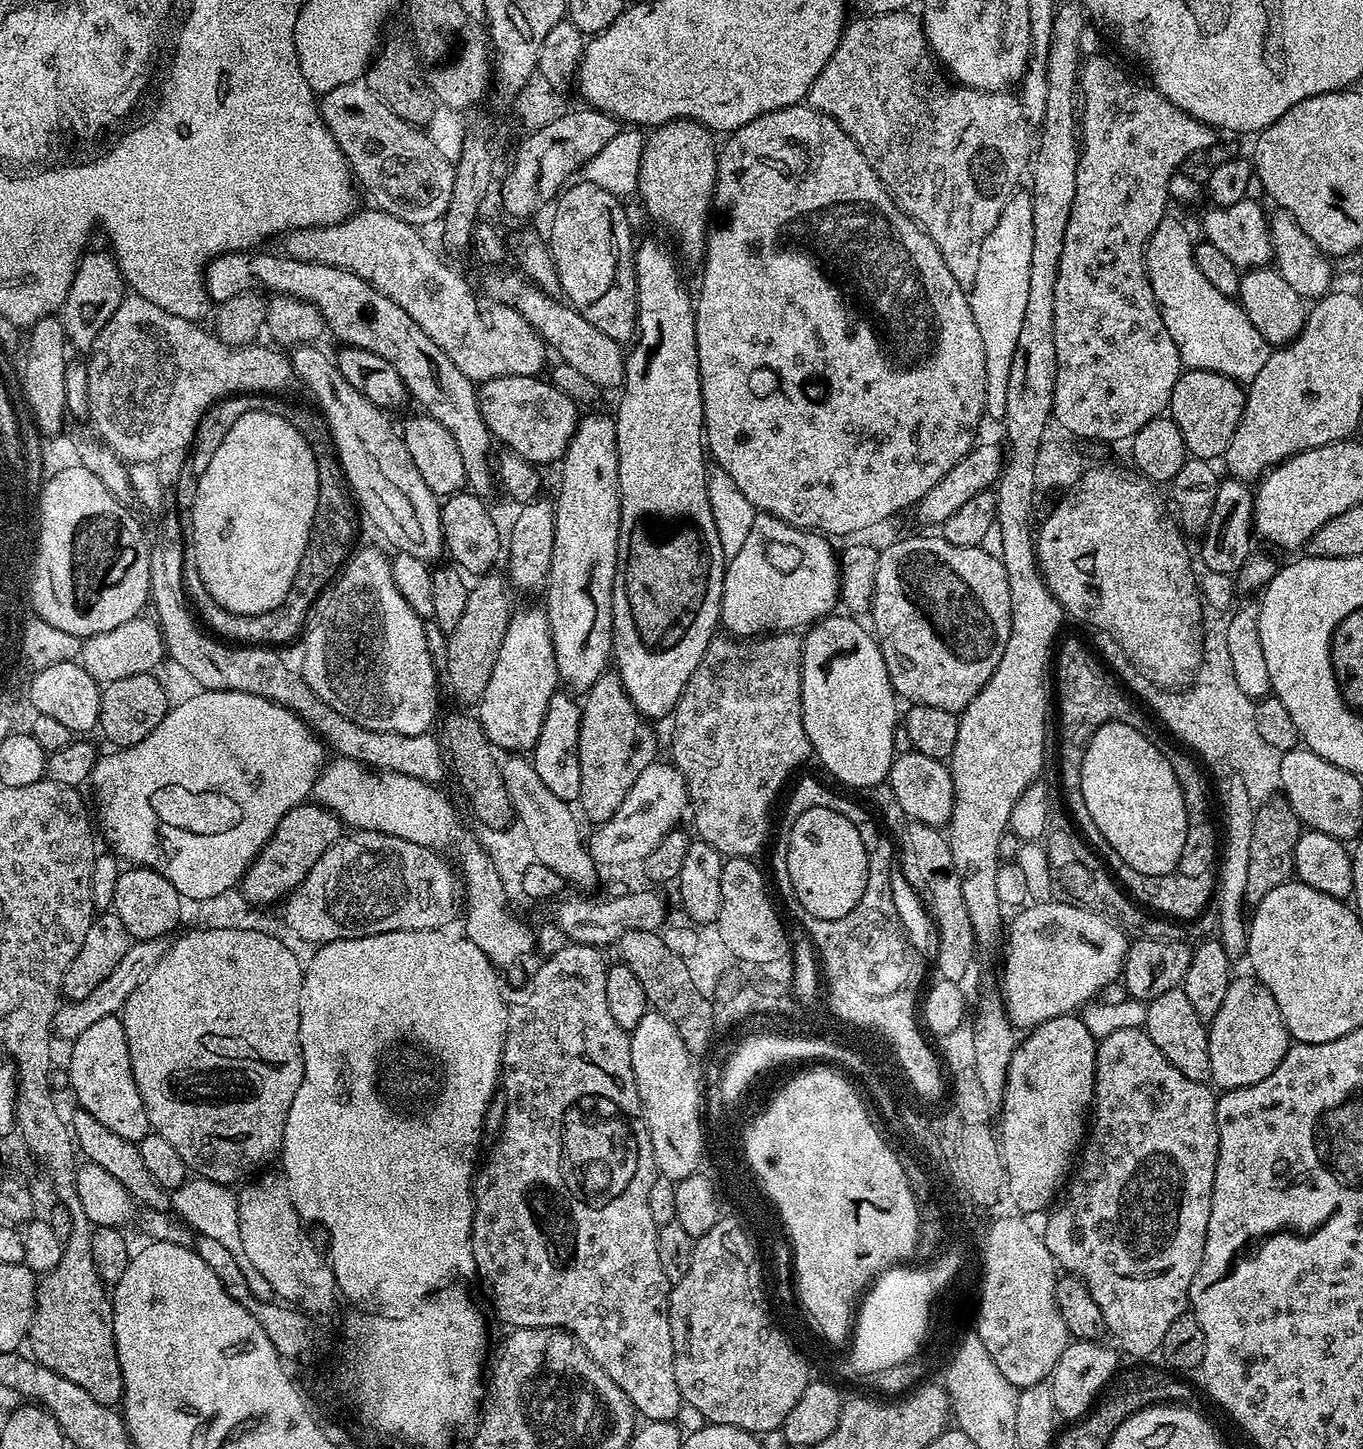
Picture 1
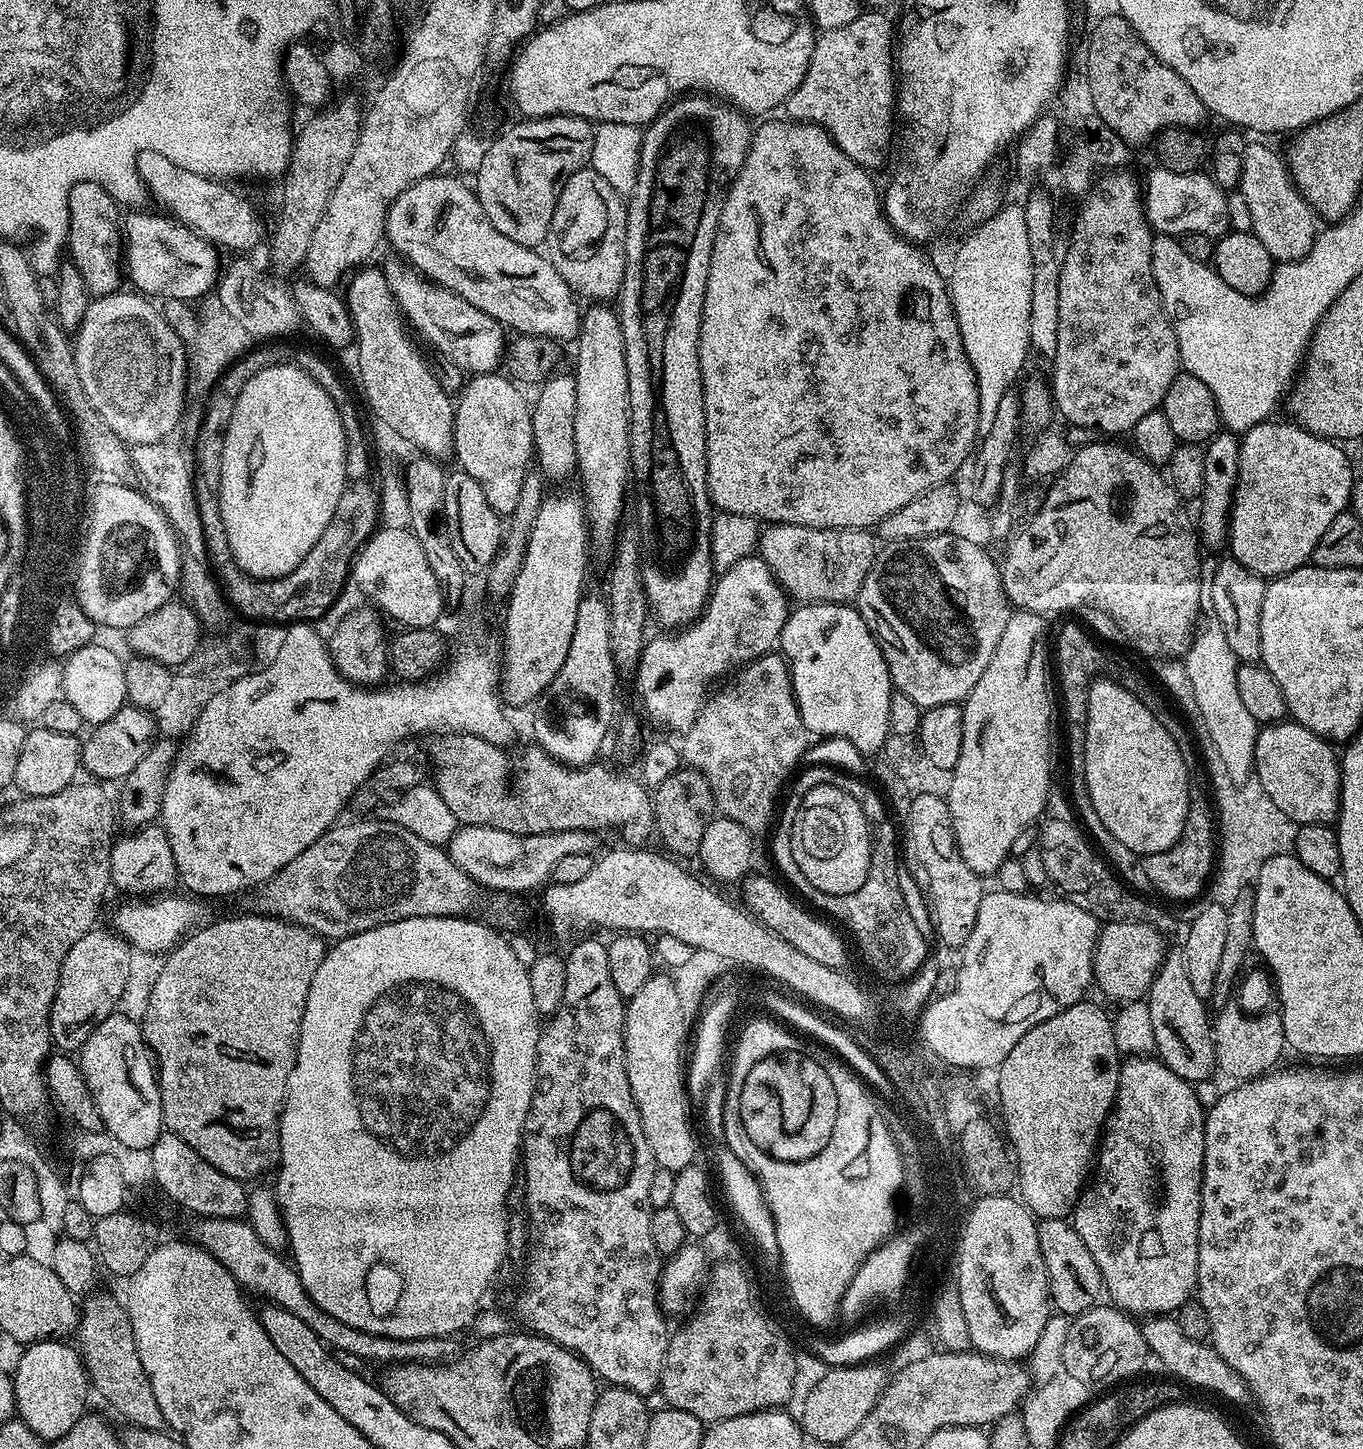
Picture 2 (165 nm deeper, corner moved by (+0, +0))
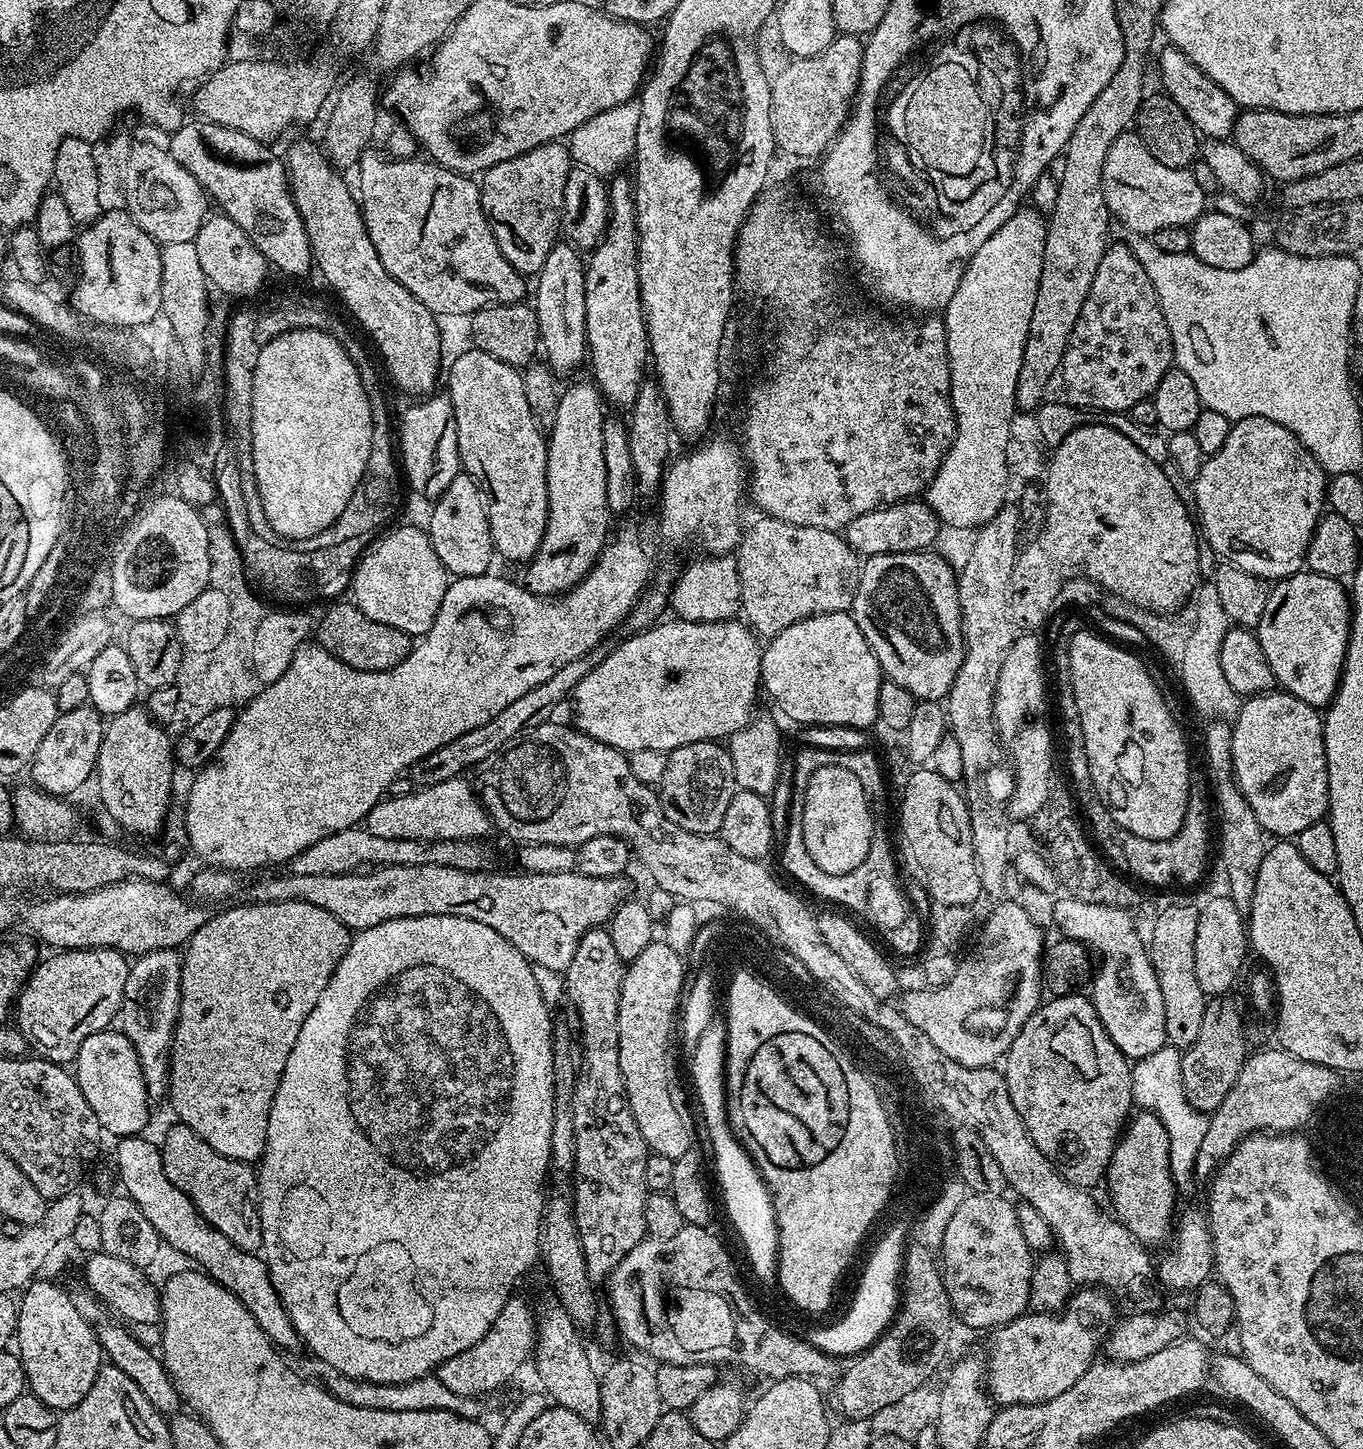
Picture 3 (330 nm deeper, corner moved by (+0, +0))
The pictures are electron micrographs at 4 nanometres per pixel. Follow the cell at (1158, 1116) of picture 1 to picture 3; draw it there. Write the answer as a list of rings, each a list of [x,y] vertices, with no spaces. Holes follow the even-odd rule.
[[[1137,1111],[1123,1129],[1120,1139],[1116,1142],[1112,1161],[1108,1163],[1107,1184],[1108,1196],[1112,1199],[1111,1211],[1141,1244],[1163,1245],[1173,1235],[1174,1217],[1178,1212],[1178,1185],[1170,1170],[1170,1138],[1166,1134],[1166,1126],[1162,1126],[1162,1122],[1154,1113]]]

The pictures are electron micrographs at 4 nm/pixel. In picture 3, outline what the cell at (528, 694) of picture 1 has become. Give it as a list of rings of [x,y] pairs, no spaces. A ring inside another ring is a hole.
[[[585,378],[580,380],[577,384],[572,384],[563,389],[560,394],[560,401],[558,402],[558,418],[554,418],[554,426],[547,433],[546,439],[548,442],[548,457],[546,458],[546,482],[548,483],[548,521],[546,522],[546,530],[544,537],[540,543],[540,548],[536,551],[535,556],[527,563],[528,573],[522,577],[523,583],[526,585],[528,591],[533,592],[535,596],[547,596],[549,598],[559,598],[565,592],[579,582],[582,578],[586,578],[588,573],[592,571],[592,567],[600,559],[600,551],[610,539],[610,531],[608,527],[614,523],[614,517],[610,506],[606,502],[606,462],[602,459],[602,426],[606,419],[606,401],[600,394],[600,389],[596,387],[591,379]]]

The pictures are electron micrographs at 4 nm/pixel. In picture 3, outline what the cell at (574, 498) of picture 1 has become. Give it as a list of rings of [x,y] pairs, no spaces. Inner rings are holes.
[[[624,174],[617,175],[615,179],[608,184],[608,225],[604,231],[604,236],[600,243],[591,251],[587,257],[586,267],[584,269],[586,274],[586,334],[588,335],[588,354],[587,359],[592,360],[591,379],[594,381],[597,388],[600,389],[601,396],[609,405],[617,404],[618,407],[624,410],[631,409],[634,398],[638,398],[638,390],[644,385],[646,373],[644,367],[647,369],[650,364],[650,353],[648,350],[648,327],[644,321],[644,311],[642,310],[642,298],[640,297],[640,283],[638,282],[638,238],[636,237],[636,193],[634,191],[634,184],[631,179],[628,180]]]

